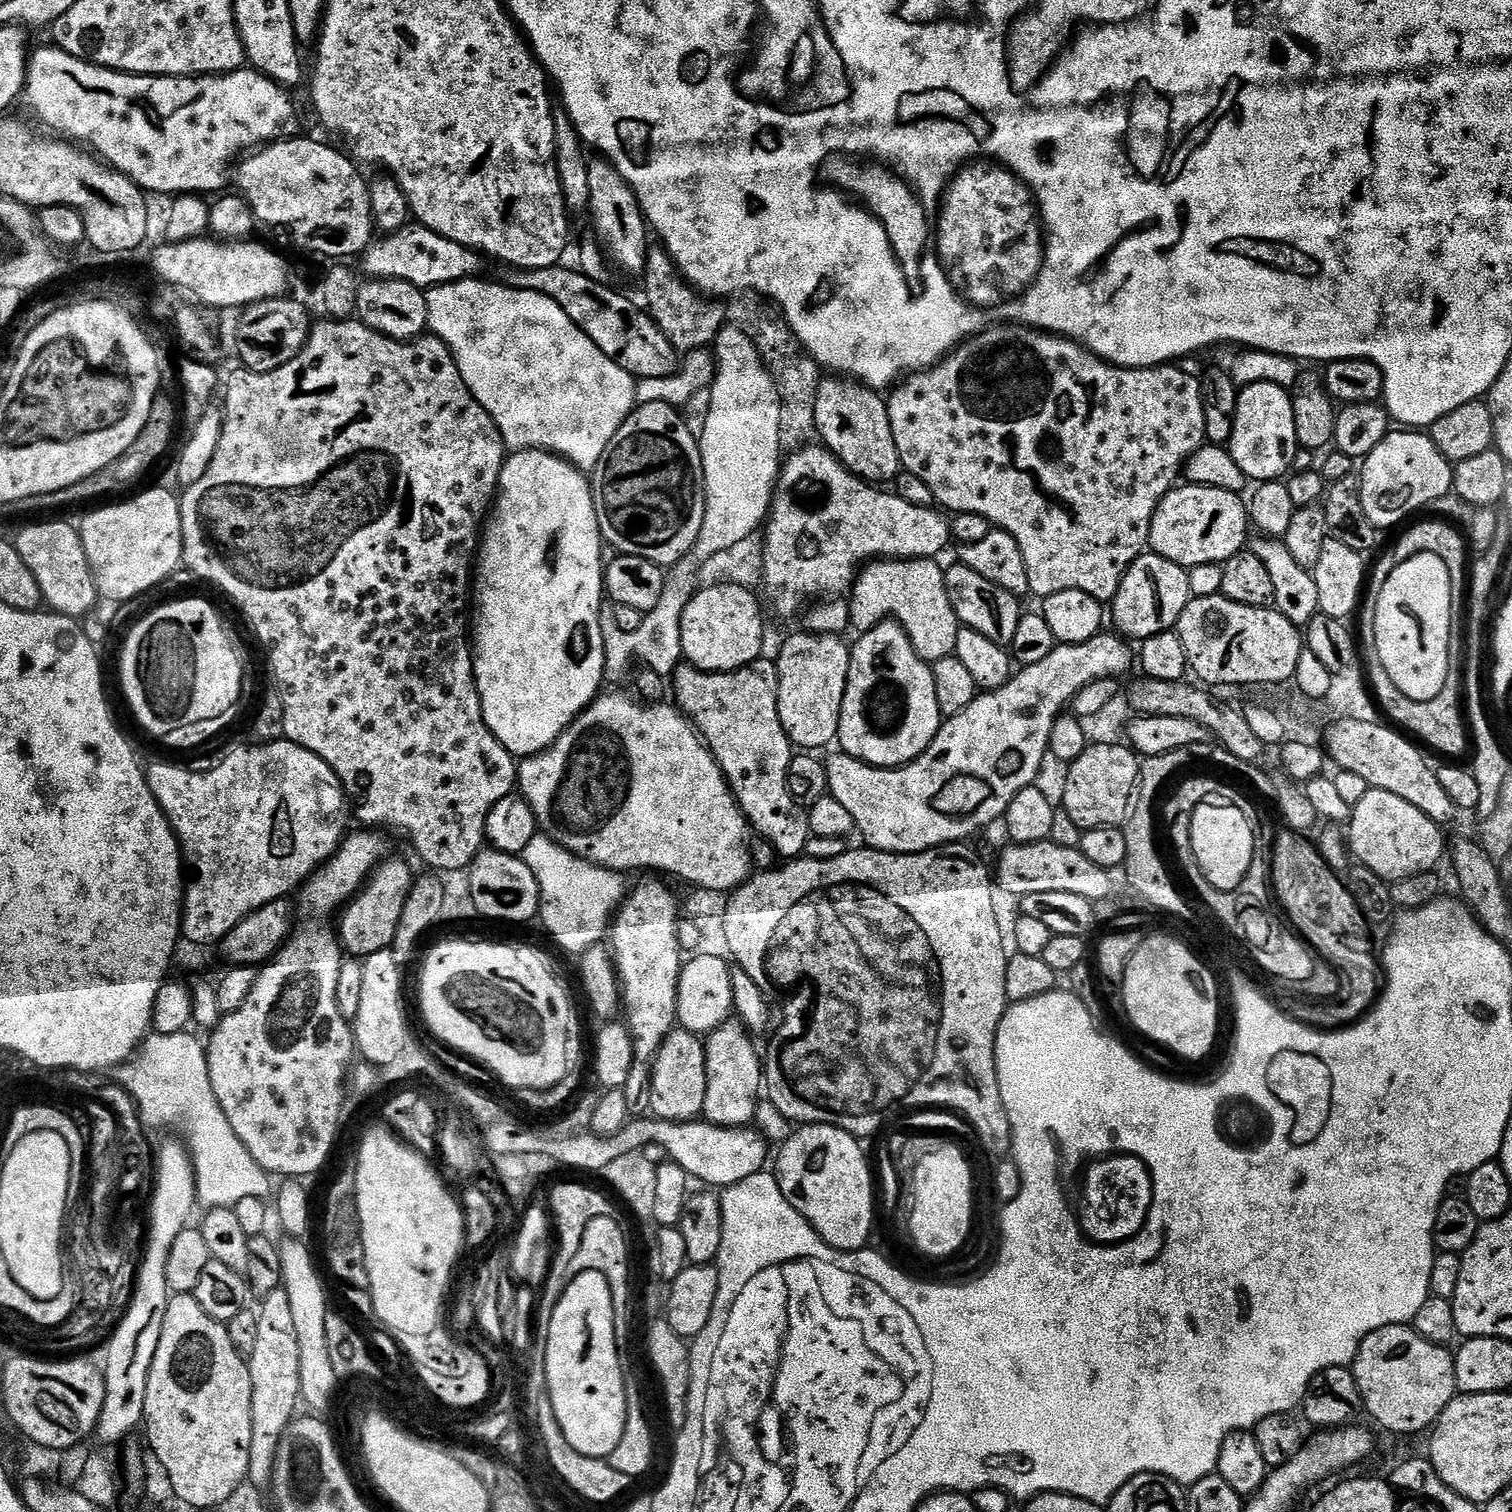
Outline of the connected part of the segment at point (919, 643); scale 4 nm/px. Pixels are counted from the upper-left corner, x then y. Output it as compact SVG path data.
M935 559L930 560L903 560L903 561L881 561L871 563L857 575L850 593L849 614L851 616L851 627L857 628L857 633L869 632L871 628L888 621L895 621L904 633L912 648L925 662L935 662L953 655L958 642L958 634L962 627L956 619L954 610L950 606L948 591L944 585L944 568L936 565Z

